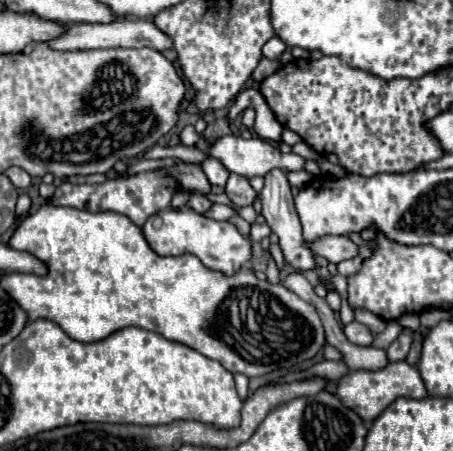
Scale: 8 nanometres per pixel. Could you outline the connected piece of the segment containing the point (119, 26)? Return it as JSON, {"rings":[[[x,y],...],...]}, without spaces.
{"rings":[[[118,19],[108,25],[82,25],[82,23],[70,23],[68,33],[64,37],[58,37],[56,41],[48,41],[52,49],[62,51],[74,51],[74,49],[108,49],[108,47],[150,47],[156,51],[172,49],[172,39],[162,33],[150,19]]]}

